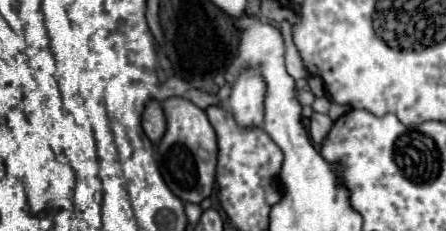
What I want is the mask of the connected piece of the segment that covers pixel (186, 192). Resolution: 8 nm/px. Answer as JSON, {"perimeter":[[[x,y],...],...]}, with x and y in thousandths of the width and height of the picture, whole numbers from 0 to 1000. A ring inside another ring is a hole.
{"perimeter":[[[381,420],[363,437],[363,472],[372,498],[372,576],[354,619],[354,714],[359,749],[381,810],[417,879],[453,879],[475,844],[484,792],[484,697],[489,697],[489,628],[484,576],[462,506],[462,481],[439,463],[430,437],[413,420]]]}

